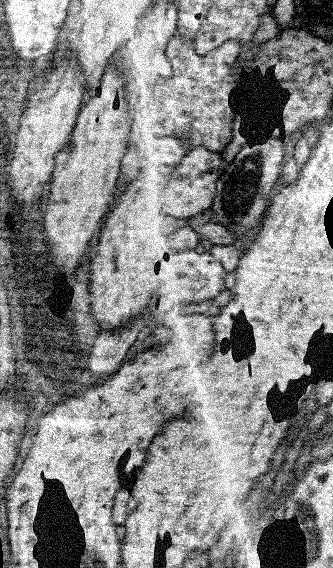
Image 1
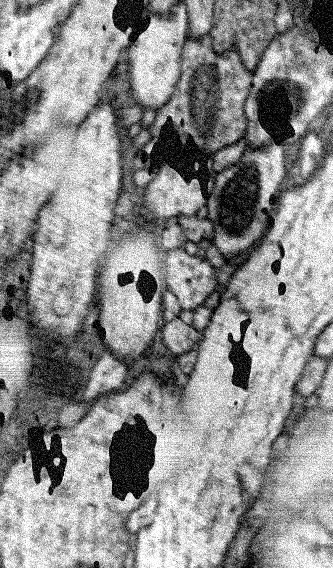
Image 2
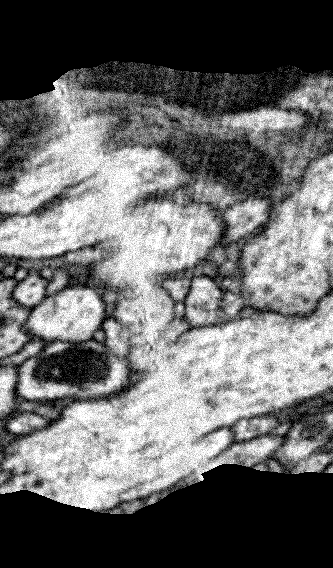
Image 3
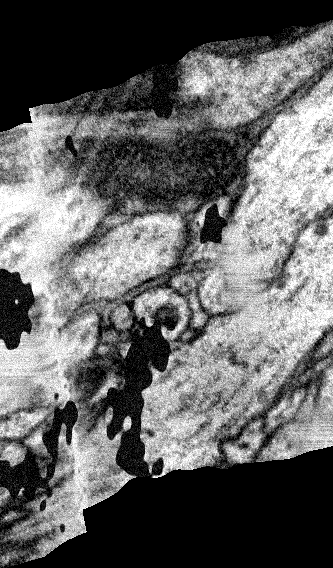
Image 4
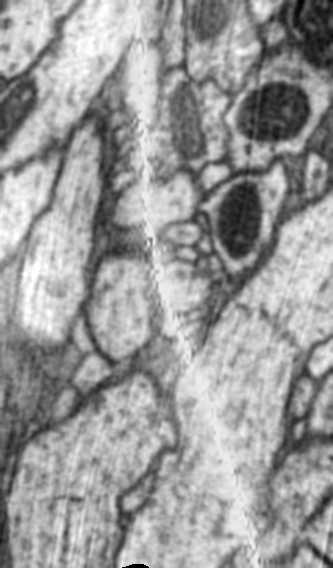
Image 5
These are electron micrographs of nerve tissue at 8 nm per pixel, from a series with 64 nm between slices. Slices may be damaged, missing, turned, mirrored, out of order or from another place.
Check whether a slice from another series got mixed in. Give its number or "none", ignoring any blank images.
none

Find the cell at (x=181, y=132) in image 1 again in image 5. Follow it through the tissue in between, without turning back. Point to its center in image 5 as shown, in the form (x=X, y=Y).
(x=188, y=134)

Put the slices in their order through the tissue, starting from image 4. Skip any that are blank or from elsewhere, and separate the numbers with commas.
4, 1, 3, 2, 5

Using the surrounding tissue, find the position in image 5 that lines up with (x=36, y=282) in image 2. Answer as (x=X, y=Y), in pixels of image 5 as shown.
(x=32, y=266)

